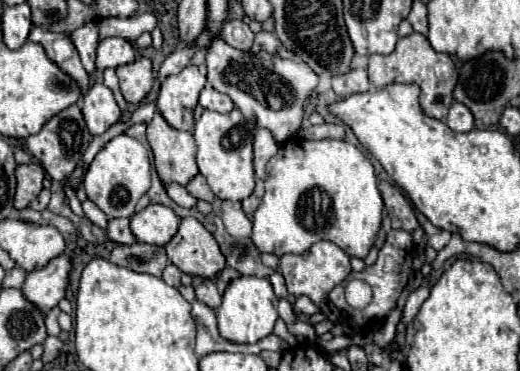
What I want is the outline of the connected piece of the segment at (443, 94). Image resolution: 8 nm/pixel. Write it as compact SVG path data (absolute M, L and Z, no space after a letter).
M411 33L407 37L399 37L397 47L391 55L371 55L369 57L369 81L375 89L383 89L393 83L417 83L421 87L419 103L425 115L433 119L445 119L449 107L453 105L453 89L457 85L459 73L455 63L449 55L437 53L425 35L421 33Z

